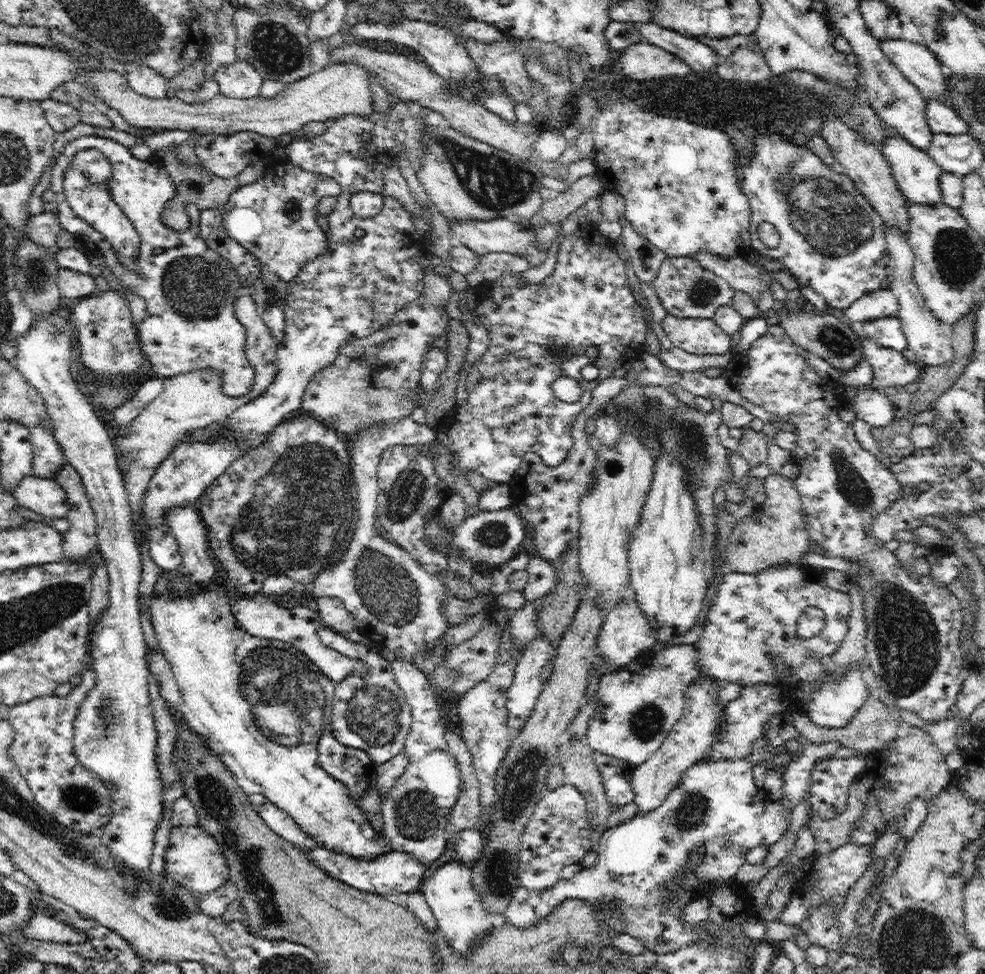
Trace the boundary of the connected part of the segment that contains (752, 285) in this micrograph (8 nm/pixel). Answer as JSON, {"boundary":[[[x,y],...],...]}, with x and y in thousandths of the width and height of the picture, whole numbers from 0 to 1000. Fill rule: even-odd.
{"boundary":[[[708,259],[705,264],[715,275],[735,284],[745,298],[751,297],[759,301],[771,318],[778,320],[784,316],[787,308],[784,305],[781,287],[770,274],[761,272],[757,265],[713,259]]]}

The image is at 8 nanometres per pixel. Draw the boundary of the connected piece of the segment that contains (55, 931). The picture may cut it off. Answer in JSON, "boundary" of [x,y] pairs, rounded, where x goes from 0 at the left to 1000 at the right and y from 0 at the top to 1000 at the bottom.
{"boundary":[[[42,932],[35,934],[35,940],[26,949],[23,961],[35,965],[52,965],[53,967],[77,967],[87,968],[91,965],[89,958],[85,955],[78,955],[73,951],[68,951],[63,945],[56,943],[52,936],[44,936]]]}

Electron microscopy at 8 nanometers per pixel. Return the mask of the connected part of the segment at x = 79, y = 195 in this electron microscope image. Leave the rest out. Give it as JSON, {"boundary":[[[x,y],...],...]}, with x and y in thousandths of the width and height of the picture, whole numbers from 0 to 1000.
{"boundary":[[[87,153],[75,158],[72,170],[65,181],[63,191],[65,201],[75,220],[93,231],[114,252],[120,262],[120,270],[133,278],[139,270],[141,258],[141,240],[134,227],[125,219],[123,211],[114,203],[112,187],[114,187],[114,171],[112,165],[97,153]]]}

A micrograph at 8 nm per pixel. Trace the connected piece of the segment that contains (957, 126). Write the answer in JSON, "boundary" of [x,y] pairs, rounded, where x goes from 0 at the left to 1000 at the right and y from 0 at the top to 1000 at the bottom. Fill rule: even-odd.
{"boundary":[[[940,103],[940,123],[946,132],[946,138],[979,138],[983,137],[983,127],[966,109],[958,108],[956,104]]]}

